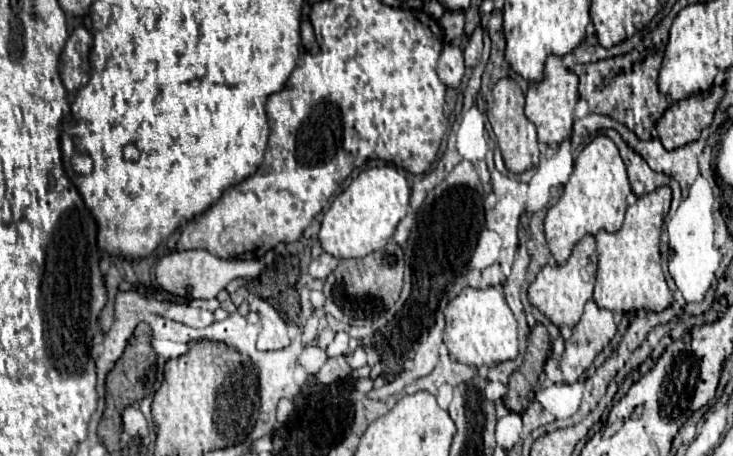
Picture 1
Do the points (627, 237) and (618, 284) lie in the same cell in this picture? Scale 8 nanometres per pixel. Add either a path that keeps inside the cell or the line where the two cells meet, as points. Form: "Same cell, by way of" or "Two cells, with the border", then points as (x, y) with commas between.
Same cell, by way of (628, 264)

